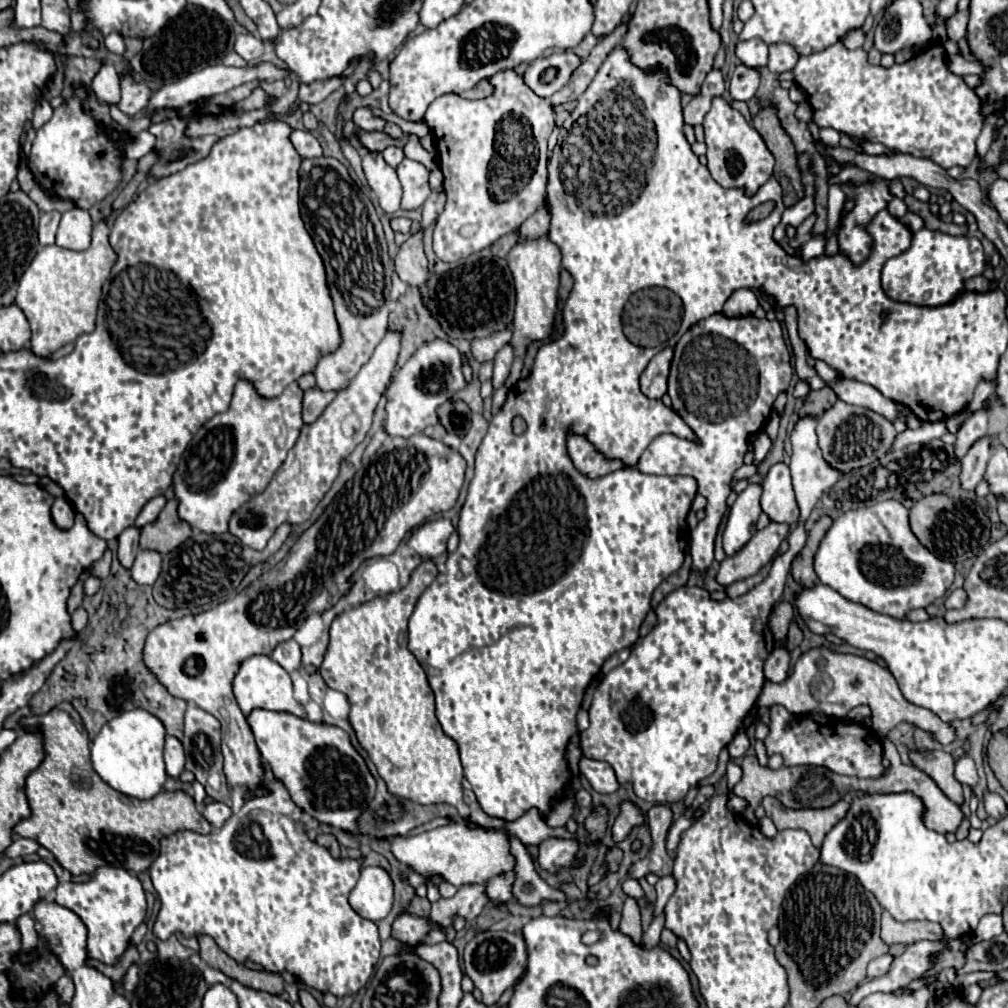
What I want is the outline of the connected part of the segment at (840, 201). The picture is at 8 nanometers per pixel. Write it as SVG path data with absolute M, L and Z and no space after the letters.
M838 184L829 186L828 190L828 221L827 230L825 232L826 238L829 240L839 222L839 215L842 211L842 207L845 203L845 194L842 192Z

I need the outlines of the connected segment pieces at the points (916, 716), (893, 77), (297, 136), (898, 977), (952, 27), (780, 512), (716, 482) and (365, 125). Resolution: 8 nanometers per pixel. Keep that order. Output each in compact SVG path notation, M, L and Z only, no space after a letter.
M816 648L802 654L794 666L794 672L784 682L764 684L758 706L774 704L784 706L796 716L804 716L804 712L824 712L830 718L844 718L852 708L868 704L872 708L872 728L882 736L886 736L886 732L900 722L914 724L916 728L928 732L942 746L952 744L956 736L956 730L948 722L942 722L934 712L908 702L888 668L854 654L832 652L828 648Z
M836 42L824 48L824 52L800 56L798 64L794 66L794 76L798 86L804 88L808 96L808 102L814 110L814 122L818 126L830 126L856 138L880 142L896 152L930 158L946 170L952 166L966 168L976 158L976 138L984 124L982 100L976 96L976 90L964 82L962 76L956 76L948 70L946 50L942 44L928 44L928 48L924 48L908 62L884 68L872 66L866 60L866 52L862 48L848 50L842 42Z
M294 130L290 140L302 158L320 158L322 156L320 142L308 130Z
M928 940L908 946L906 952L892 962L892 968L890 968L890 972L886 976L882 976L880 980L872 981L869 981L869 978L866 977L860 982L856 990L852 992L848 1004L856 1006L862 998L872 993L894 992L894 990L898 990L902 986L908 986L912 980L920 978L930 968L928 956L932 952L941 952L944 948L943 942Z
M968 10L964 12L956 12L948 24L946 24L946 32L948 32L948 38L958 42L960 38L966 36L966 28L968 28Z
M774 464L762 480L764 492L760 498L762 510L772 522L794 526L798 520L798 504L792 488L790 470L786 464Z
M712 314L710 318L704 318L704 320L700 320L694 328L690 328L690 330L680 338L680 342L676 344L674 360L672 360L672 370L670 370L670 378L668 378L668 394L670 394L670 398L672 398L672 410L678 412L678 416L680 416L680 418L692 428L692 432L696 434L696 440L678 438L678 436L674 436L674 434L662 434L662 436L658 436L658 438L654 438L654 440L650 442L650 446L644 450L642 458L638 460L636 468L638 468L640 472L644 472L644 474L670 474L670 476L674 476L674 474L684 474L684 476L692 476L692 478L698 482L698 494L702 494L702 496L708 500L708 504L706 504L706 518L700 520L696 528L690 533L691 541L689 545L689 553L692 560L694 560L692 566L698 568L698 570L706 570L706 568L712 564L712 560L714 560L714 538L716 538L716 532L718 532L720 520L722 520L722 516L724 516L724 512L726 512L726 498L728 498L730 492L732 492L732 490L730 490L730 480L732 480L734 472L744 464L744 454L746 454L746 450L748 450L748 438L750 438L752 434L756 434L756 432L766 424L766 418L768 418L768 414L770 414L770 410L772 410L772 404L774 404L776 396L778 396L782 390L788 388L790 378L792 378L790 352L788 352L788 348L786 348L784 330L782 330L782 326L780 326L778 320L756 318L756 316L726 318L724 314Z
M358 108L358 110L354 112L352 120L354 120L354 124L356 124L358 128L362 128L362 130L382 130L384 124L386 124L386 120L374 116L368 108Z

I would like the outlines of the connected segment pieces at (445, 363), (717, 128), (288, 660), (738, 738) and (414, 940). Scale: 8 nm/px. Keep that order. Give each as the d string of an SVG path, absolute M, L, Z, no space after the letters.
M442 338L424 342L408 358L408 362L396 370L396 376L386 388L388 402L386 402L384 430L388 432L388 436L402 436L402 438L422 434L426 426L434 426L440 422L436 416L436 408L448 402L464 386L466 380L462 376L458 348Z
M722 98L712 100L712 108L704 118L704 132L708 146L708 170L712 178L724 188L744 188L746 196L754 196L758 188L768 182L774 168L774 156L766 148L760 134Z
M286 640L276 646L272 660L278 662L286 672L294 672L300 666L300 646L296 644L296 640Z
M738 732L738 734L734 736L734 740L728 744L728 752L730 752L730 756L732 756L732 758L740 758L740 756L744 756L744 754L746 754L748 746L750 746L748 736L746 736L744 732Z
M400 916L394 922L392 928L392 936L406 946L416 946L420 940L424 940L424 936L430 932L430 920L418 918L418 916Z

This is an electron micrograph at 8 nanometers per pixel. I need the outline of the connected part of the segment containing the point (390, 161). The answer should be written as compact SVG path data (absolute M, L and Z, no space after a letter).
M388 146L388 148L384 148L380 154L382 154L384 162L386 162L388 166L392 166L392 168L396 168L396 166L404 160L404 152L402 152L402 148L398 148L398 146Z

